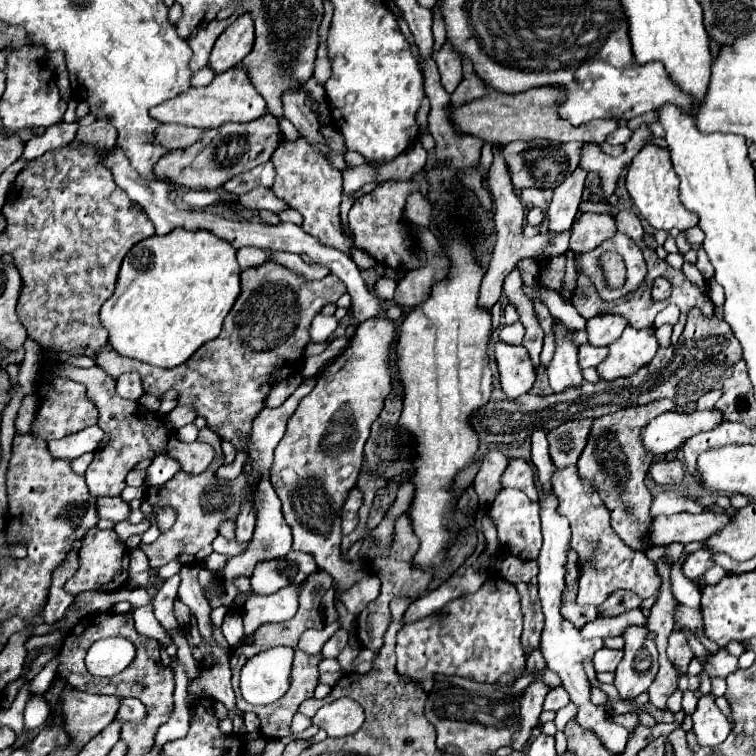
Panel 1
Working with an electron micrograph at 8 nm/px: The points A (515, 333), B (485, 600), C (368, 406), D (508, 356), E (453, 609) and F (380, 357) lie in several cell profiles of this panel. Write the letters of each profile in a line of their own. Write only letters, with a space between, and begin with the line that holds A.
A
B E
C F
D

